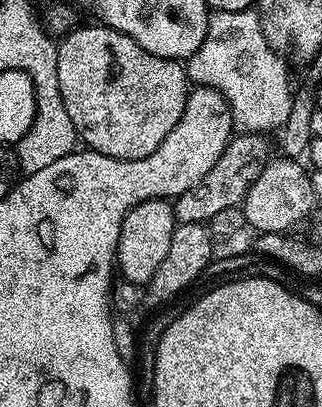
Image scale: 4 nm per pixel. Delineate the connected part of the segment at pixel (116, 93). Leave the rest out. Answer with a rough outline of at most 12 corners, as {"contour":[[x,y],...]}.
{"contour":[[117,30],[58,41],[76,137],[145,158],[183,117],[186,67]]}

